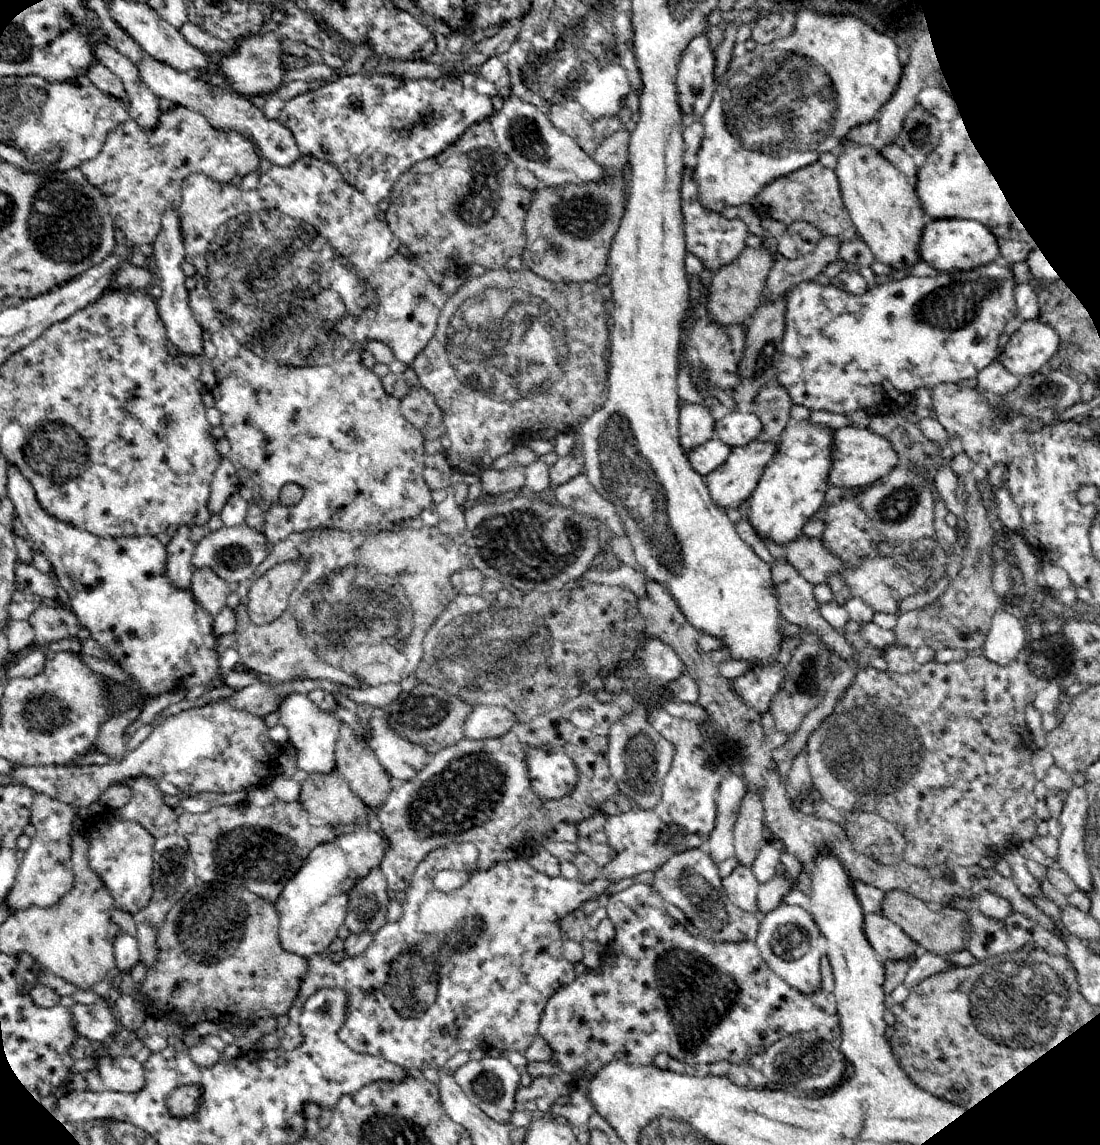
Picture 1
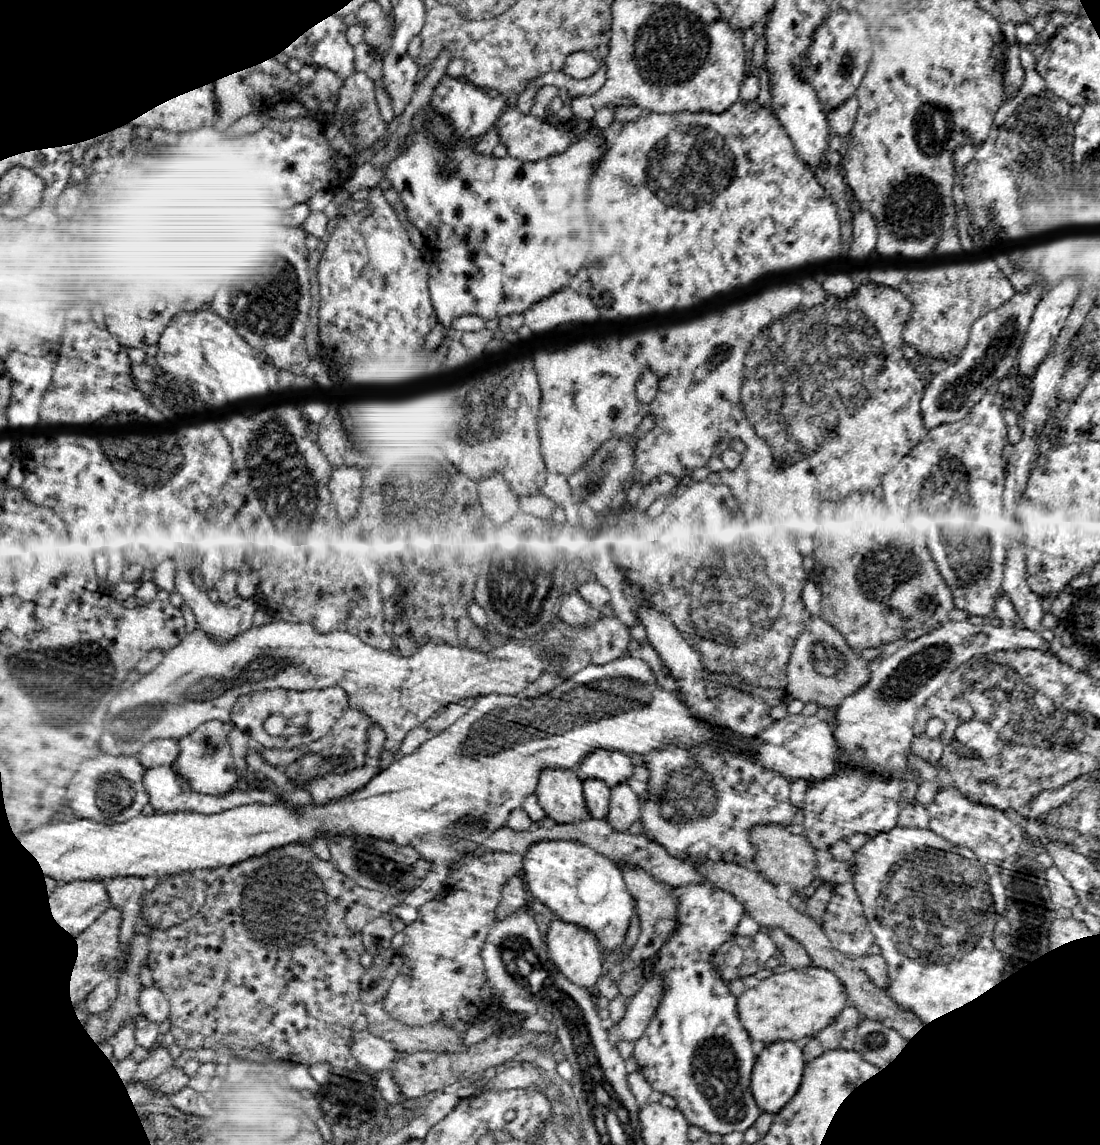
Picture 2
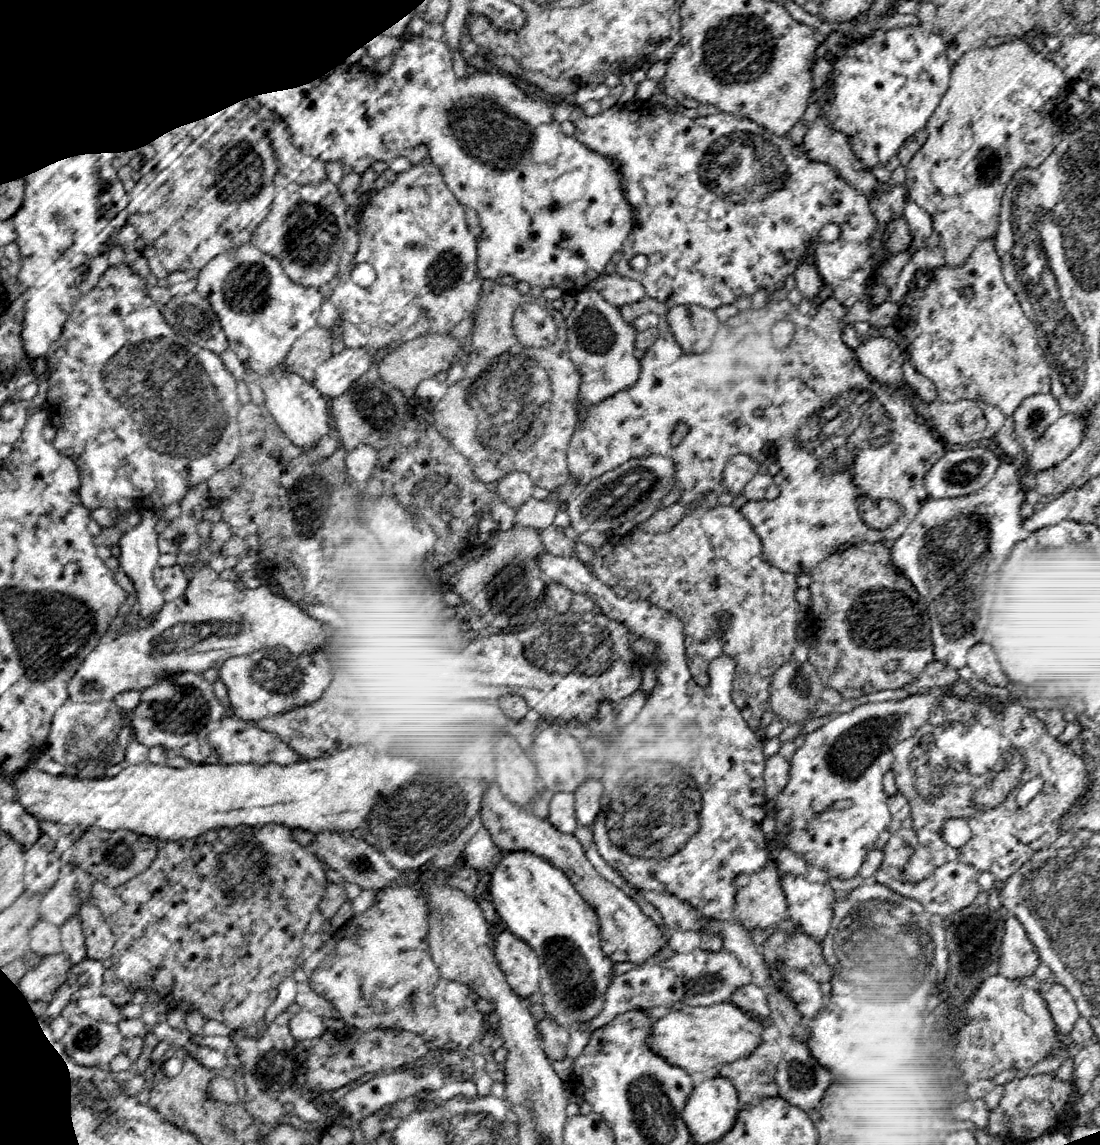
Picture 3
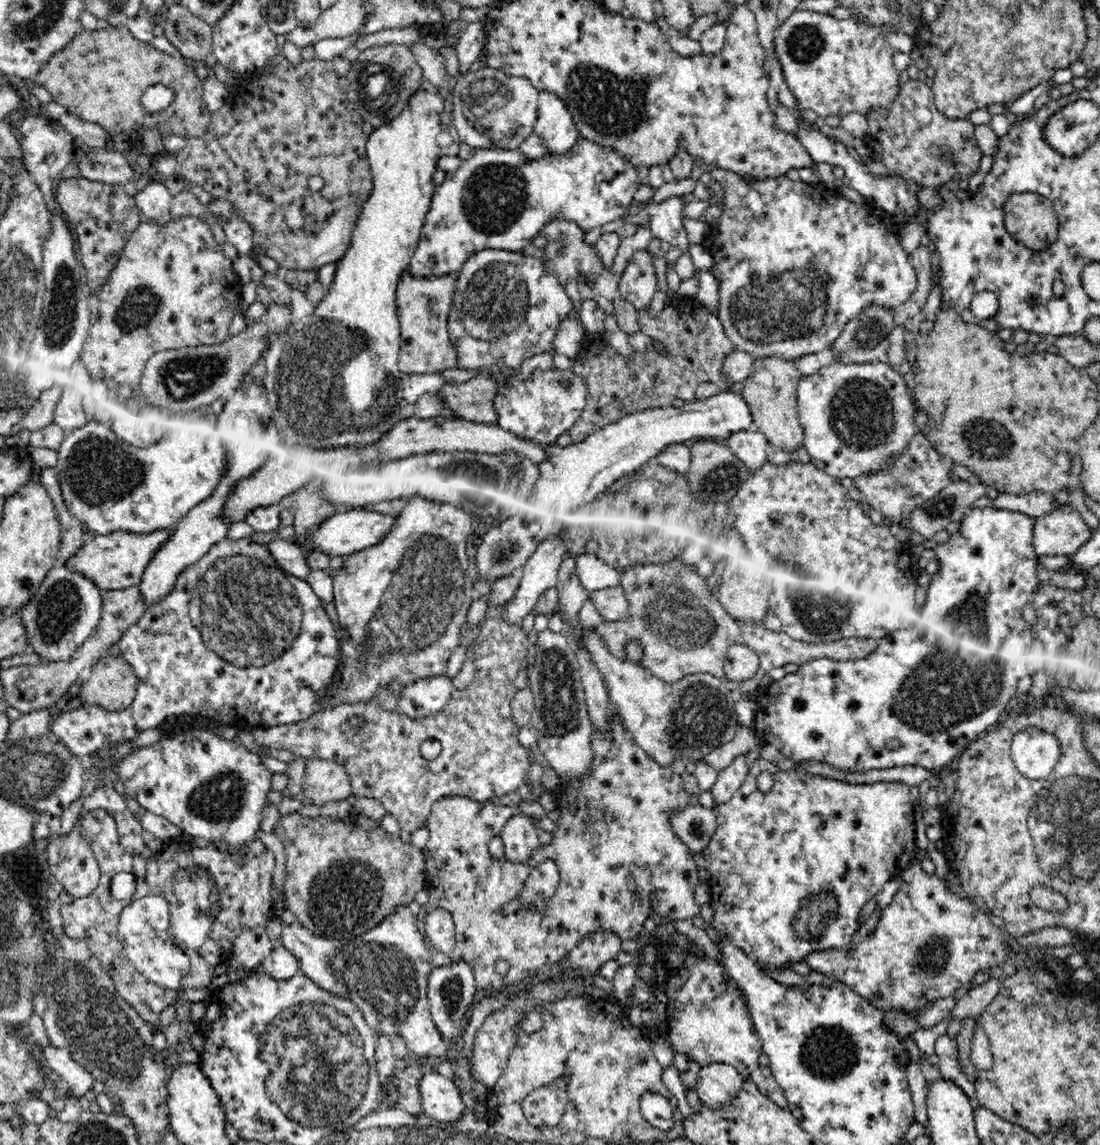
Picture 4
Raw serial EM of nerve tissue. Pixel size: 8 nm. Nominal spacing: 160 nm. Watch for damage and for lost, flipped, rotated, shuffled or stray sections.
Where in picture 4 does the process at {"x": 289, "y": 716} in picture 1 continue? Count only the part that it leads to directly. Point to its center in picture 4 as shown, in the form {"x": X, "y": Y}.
{"x": 752, "y": 447}

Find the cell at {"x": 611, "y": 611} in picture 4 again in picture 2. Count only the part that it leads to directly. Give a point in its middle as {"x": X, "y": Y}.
{"x": 496, "y": 498}

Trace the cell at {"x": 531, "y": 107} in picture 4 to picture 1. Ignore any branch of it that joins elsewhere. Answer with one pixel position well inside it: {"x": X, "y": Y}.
{"x": 787, "y": 941}

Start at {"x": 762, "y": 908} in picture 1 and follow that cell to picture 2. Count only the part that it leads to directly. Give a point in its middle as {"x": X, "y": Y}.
{"x": 166, "y": 794}

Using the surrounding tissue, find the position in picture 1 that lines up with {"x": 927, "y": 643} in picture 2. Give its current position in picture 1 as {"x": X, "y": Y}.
{"x": 520, "y": 150}

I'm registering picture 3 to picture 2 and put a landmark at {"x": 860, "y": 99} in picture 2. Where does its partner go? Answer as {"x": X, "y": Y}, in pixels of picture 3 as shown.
{"x": 922, "y": 127}

